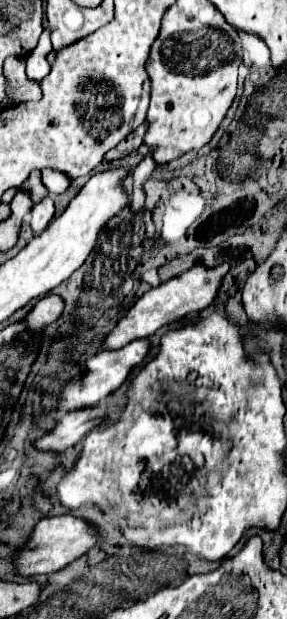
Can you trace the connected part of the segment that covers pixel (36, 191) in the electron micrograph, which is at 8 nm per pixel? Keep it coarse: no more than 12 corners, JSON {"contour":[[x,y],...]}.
{"contour":[[40,171],[30,177],[18,187],[28,191],[34,203],[49,194],[41,182]]}

